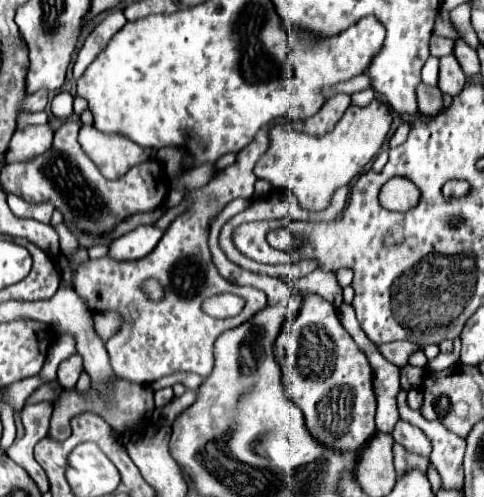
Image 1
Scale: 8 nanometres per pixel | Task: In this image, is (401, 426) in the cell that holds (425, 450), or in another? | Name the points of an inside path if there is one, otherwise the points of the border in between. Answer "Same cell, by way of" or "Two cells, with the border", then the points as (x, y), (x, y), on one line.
Same cell, by way of (413, 438)

